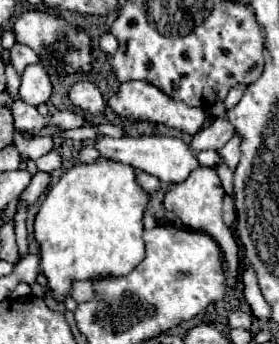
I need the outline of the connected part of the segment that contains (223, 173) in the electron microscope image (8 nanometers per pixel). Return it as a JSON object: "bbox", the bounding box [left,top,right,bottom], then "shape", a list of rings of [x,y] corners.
{"bbox":[216,164,232,194],"shape":[[[218,164],[216,166],[216,172],[218,172],[218,176],[220,176],[220,180],[222,180],[222,186],[224,186],[224,190],[228,192],[228,194],[232,194],[232,170],[230,168],[224,168],[224,164]]]}

